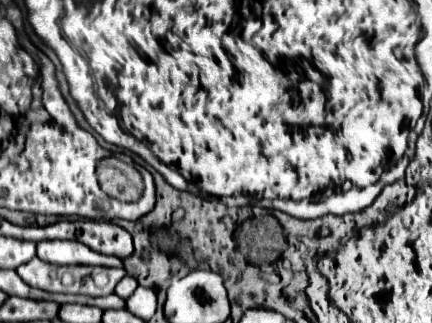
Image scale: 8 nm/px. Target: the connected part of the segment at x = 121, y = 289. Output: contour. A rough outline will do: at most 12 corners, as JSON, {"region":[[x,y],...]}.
{"region":[[132,276],[116,284],[114,294],[128,300],[138,282]]}

